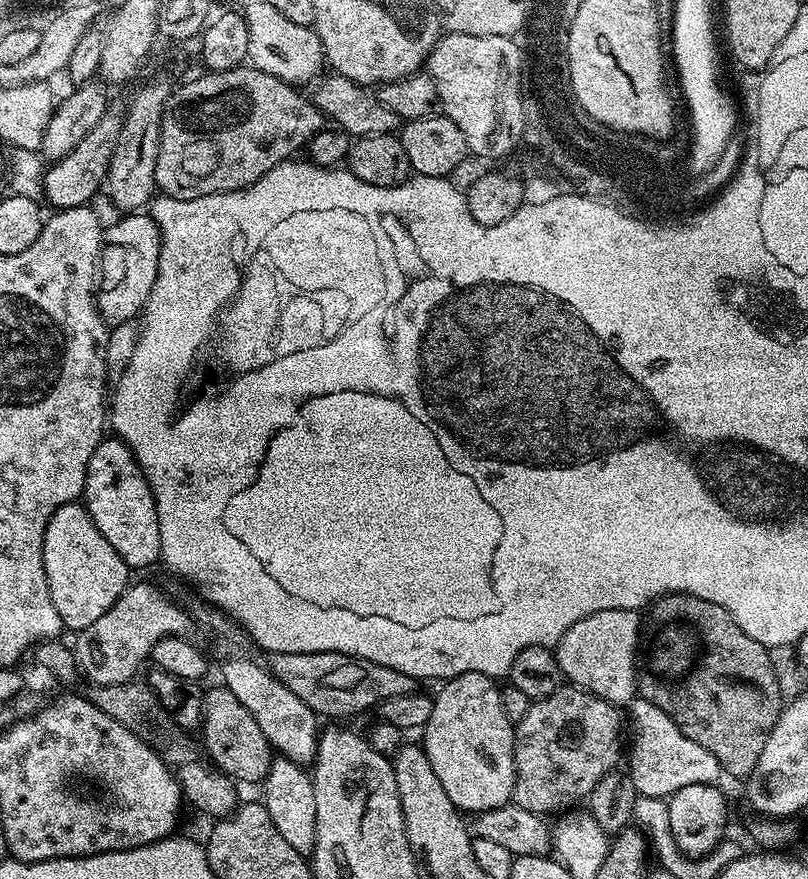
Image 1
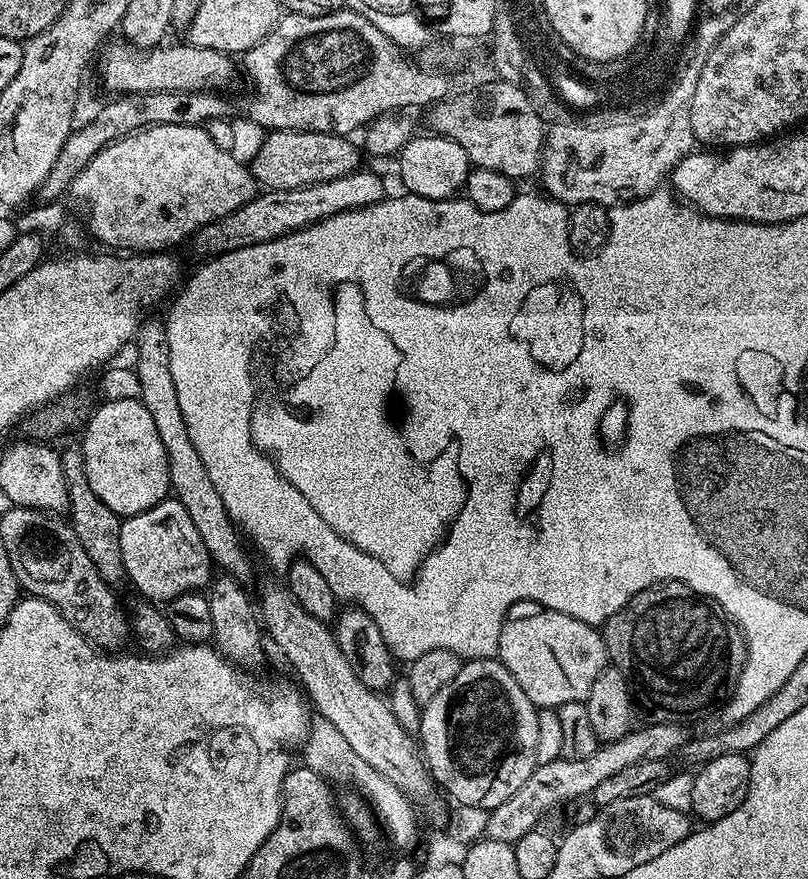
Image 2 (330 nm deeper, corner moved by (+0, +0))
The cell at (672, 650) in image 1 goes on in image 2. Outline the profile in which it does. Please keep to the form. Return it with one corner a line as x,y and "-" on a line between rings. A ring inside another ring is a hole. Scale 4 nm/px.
682,580
654,584
630,598
622,610
615,612
602,625
602,635
609,661
626,674
635,707
639,711
641,708
653,724
683,721
683,716
692,716
711,704
719,705
725,698
731,697
748,657
744,635
719,604
713,604
707,596
699,596
695,588

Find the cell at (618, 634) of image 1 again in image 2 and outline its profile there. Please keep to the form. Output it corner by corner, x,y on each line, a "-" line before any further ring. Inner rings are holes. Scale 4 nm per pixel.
549,608
532,611
536,612
505,619
500,635
500,663
514,674
514,682
522,686
526,698
537,709
557,709
566,702
587,701
594,678
610,664
603,635
593,625
570,618
570,614

